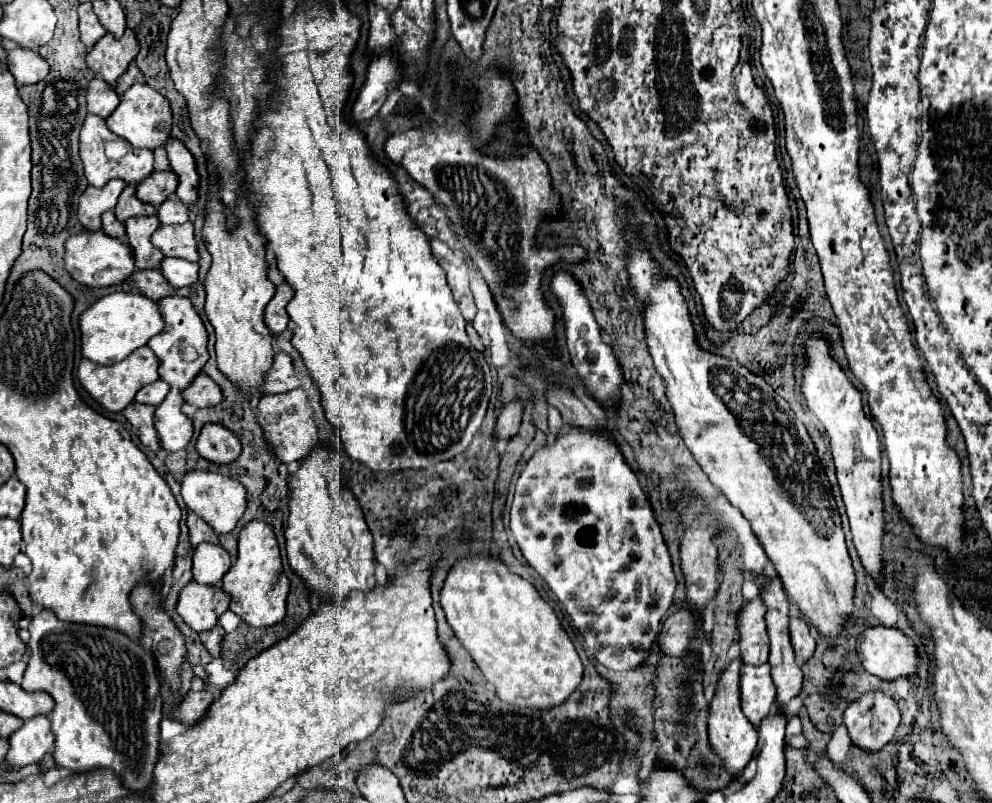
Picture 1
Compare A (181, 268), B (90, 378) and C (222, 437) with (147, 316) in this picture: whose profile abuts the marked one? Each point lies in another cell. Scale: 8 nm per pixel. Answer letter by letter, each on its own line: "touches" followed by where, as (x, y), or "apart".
A: apart
B: touches (114, 363)
C: apart

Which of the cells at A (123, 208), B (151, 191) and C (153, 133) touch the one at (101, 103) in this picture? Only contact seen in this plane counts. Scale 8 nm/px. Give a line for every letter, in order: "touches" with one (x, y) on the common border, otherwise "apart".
A: apart
B: apart
C: touches (114, 109)

